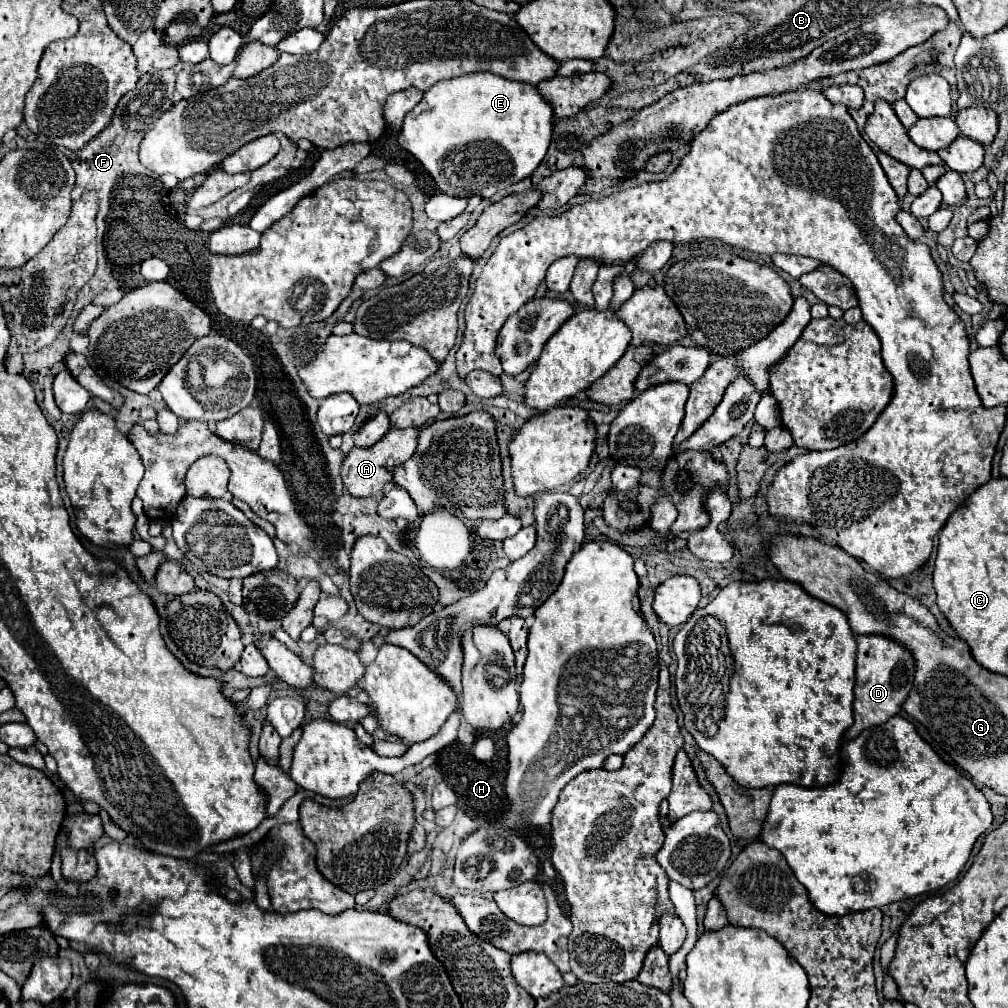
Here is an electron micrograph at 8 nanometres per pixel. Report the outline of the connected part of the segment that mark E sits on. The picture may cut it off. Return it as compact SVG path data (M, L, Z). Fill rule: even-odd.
M469 73L435 83L403 121L399 145L431 173L437 187L453 197L493 197L497 191L529 177L543 161L553 133L553 109L535 85L511 81L493 73Z

